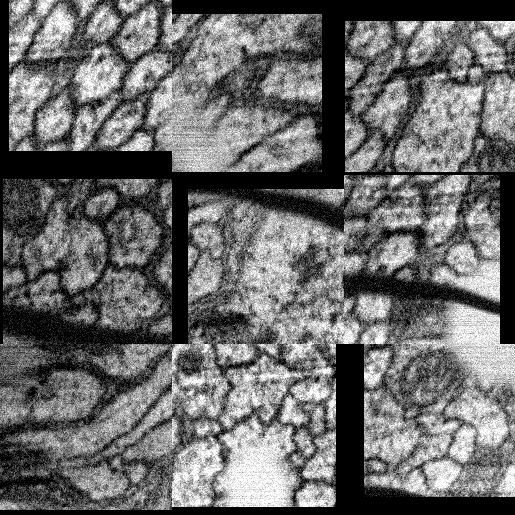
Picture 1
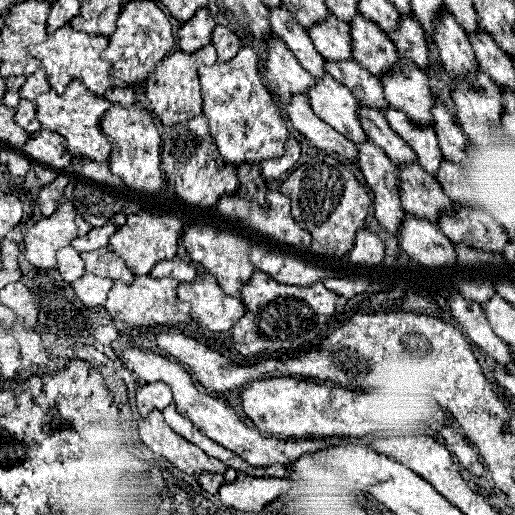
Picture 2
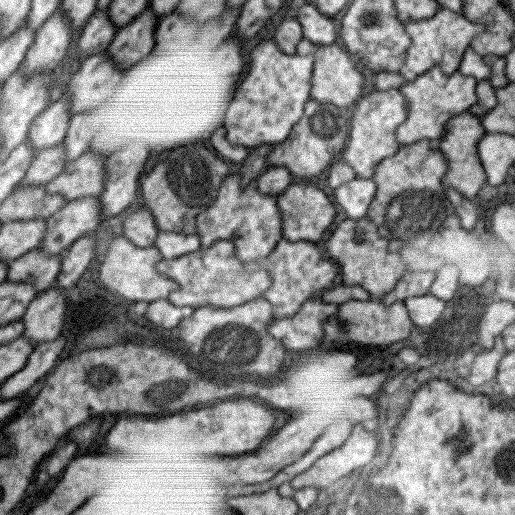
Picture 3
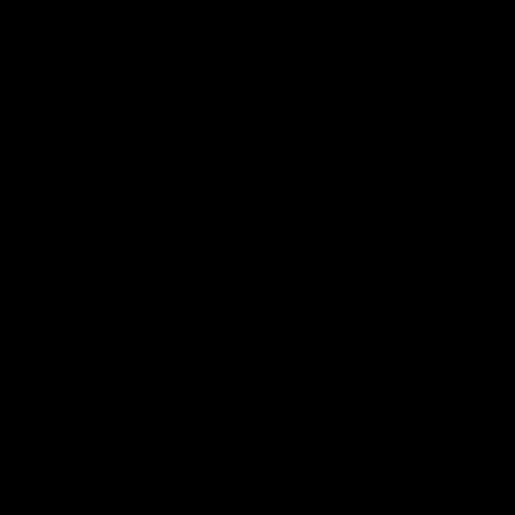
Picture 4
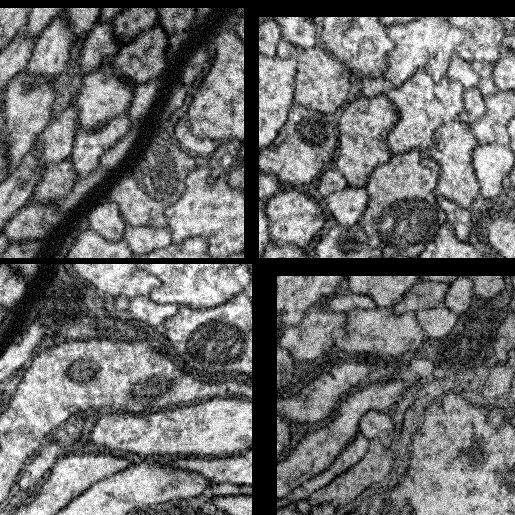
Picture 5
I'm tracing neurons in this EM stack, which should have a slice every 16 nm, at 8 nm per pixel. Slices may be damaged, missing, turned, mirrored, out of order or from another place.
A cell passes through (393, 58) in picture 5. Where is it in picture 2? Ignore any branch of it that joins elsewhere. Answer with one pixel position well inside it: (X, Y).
(69, 57)

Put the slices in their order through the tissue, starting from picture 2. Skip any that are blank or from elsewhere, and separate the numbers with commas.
2, 5, 3, 1

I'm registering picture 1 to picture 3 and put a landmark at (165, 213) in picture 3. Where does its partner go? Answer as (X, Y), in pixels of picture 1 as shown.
(488, 243)

